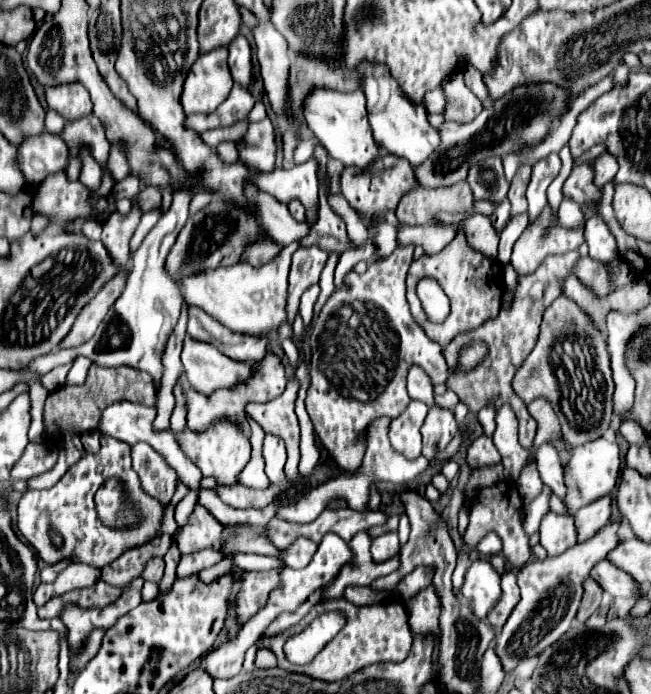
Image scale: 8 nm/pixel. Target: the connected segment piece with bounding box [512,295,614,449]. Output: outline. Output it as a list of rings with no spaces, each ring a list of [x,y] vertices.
[[[560,295],[544,311],[538,343],[514,375],[512,389],[526,405],[536,397],[550,401],[560,419],[564,441],[568,441],[572,449],[604,435],[612,419],[614,395],[610,353],[606,335],[592,323],[576,301]]]

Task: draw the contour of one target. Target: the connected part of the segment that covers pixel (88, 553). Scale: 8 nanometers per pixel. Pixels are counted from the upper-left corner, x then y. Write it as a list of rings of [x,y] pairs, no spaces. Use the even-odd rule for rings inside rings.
[[[114,437],[100,439],[102,447],[98,453],[90,455],[86,453],[78,463],[74,463],[66,475],[52,487],[42,491],[27,491],[20,499],[20,511],[18,511],[18,529],[22,537],[36,549],[40,559],[48,565],[58,563],[62,559],[76,559],[82,563],[88,563],[92,567],[104,567],[112,563],[116,557],[120,557],[124,551],[142,545],[132,543],[134,531],[120,531],[120,529],[108,529],[100,525],[100,517],[96,517],[96,505],[94,495],[104,485],[108,477],[120,477],[128,489],[128,495],[144,495],[142,503],[134,503],[140,513],[144,513],[142,525],[146,527],[146,541],[154,539],[160,533],[160,519],[164,513],[164,505],[156,503],[150,495],[146,495],[140,489],[140,481],[136,471],[130,463],[130,445],[124,441],[118,441]],[[52,535],[62,537],[62,545],[56,547],[52,543]]]

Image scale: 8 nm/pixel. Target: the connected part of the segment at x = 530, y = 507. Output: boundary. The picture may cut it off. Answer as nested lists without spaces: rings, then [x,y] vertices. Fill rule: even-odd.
[[[544,485],[544,493],[540,493],[540,497],[536,497],[536,501],[528,503],[522,511],[522,525],[524,525],[524,531],[528,535],[536,533],[538,531],[538,525],[540,521],[544,519],[544,513],[548,513],[548,501],[550,501],[550,495],[552,491]]]

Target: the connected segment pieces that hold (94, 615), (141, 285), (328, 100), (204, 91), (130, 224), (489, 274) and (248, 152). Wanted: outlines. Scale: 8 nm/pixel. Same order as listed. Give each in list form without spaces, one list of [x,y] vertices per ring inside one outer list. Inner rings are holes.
[[[138,577],[132,581],[132,585],[122,593],[122,597],[118,601],[114,601],[112,605],[104,607],[104,609],[80,609],[76,605],[66,605],[60,619],[64,621],[64,625],[68,627],[68,643],[70,649],[78,649],[82,645],[82,641],[90,635],[92,629],[108,629],[112,627],[124,613],[128,613],[130,609],[134,609],[136,605],[140,605],[140,589],[142,589],[144,579]]]
[[[200,171],[186,173],[186,185],[174,193],[170,209],[158,219],[154,229],[142,241],[140,249],[132,255],[134,265],[130,269],[122,295],[116,299],[116,303],[108,311],[108,317],[96,329],[94,337],[86,345],[76,347],[80,355],[88,357],[96,365],[113,368],[121,365],[134,367],[150,373],[154,383],[158,385],[162,375],[160,357],[164,353],[164,345],[172,329],[176,327],[176,321],[180,317],[180,309],[184,303],[180,285],[176,285],[176,281],[168,277],[168,271],[164,269],[164,261],[170,253],[170,247],[176,241],[176,235],[180,233],[180,229],[188,219],[188,205],[198,191],[198,181],[200,181]]]
[[[316,87],[306,95],[302,109],[304,109],[302,113],[308,129],[316,135],[316,139],[332,159],[338,159],[344,165],[366,167],[370,161],[378,157],[378,147],[372,139],[372,131],[366,119],[364,93],[360,91],[342,93],[328,87]]]
[[[216,47],[202,53],[196,65],[190,67],[184,81],[184,93],[180,97],[184,113],[212,113],[230,93],[232,77],[226,65],[226,47]]]
[[[134,205],[128,215],[120,215],[118,211],[110,213],[108,219],[104,221],[104,231],[102,231],[102,241],[106,249],[110,251],[112,259],[116,265],[126,267],[130,259],[130,239],[138,227],[142,211]]]
[[[456,229],[456,237],[452,239],[452,243],[448,243],[440,253],[436,255],[422,255],[420,259],[416,259],[408,271],[408,303],[410,303],[410,311],[412,317],[424,327],[426,335],[436,341],[442,349],[446,349],[446,345],[460,333],[464,331],[472,331],[478,329],[480,325],[484,325],[486,321],[490,321],[492,317],[496,317],[496,313],[502,307],[502,297],[504,297],[504,271],[500,261],[490,259],[486,255],[482,255],[480,251],[472,249],[466,241],[466,233],[462,229]],[[420,277],[434,277],[440,281],[444,293],[450,297],[450,315],[444,323],[436,325],[430,323],[424,315],[424,309],[420,305],[420,299],[416,295],[416,283]]]
[[[266,117],[260,123],[250,123],[244,143],[238,147],[240,159],[268,173],[276,167],[276,137],[272,121]]]

